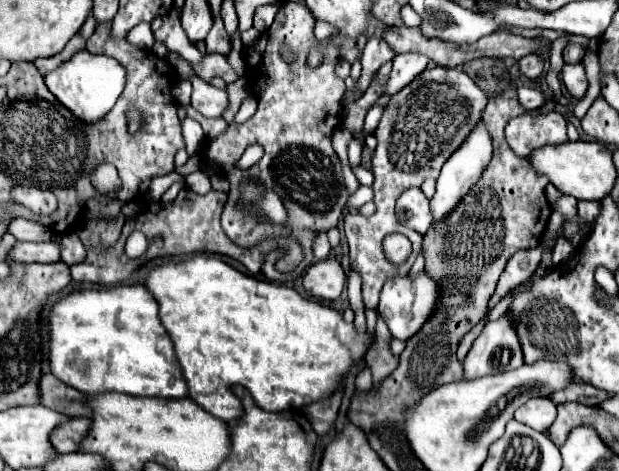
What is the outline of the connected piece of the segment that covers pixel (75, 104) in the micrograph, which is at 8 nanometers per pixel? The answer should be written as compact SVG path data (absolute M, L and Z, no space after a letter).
M82 50L82 52L76 52L74 58L70 58L66 64L46 74L44 80L48 90L58 98L62 106L74 112L74 116L80 118L82 122L94 124L102 120L116 104L118 96L124 90L126 74L124 74L124 68L118 64L118 60L110 56L96 56L96 54L90 54L88 50Z

